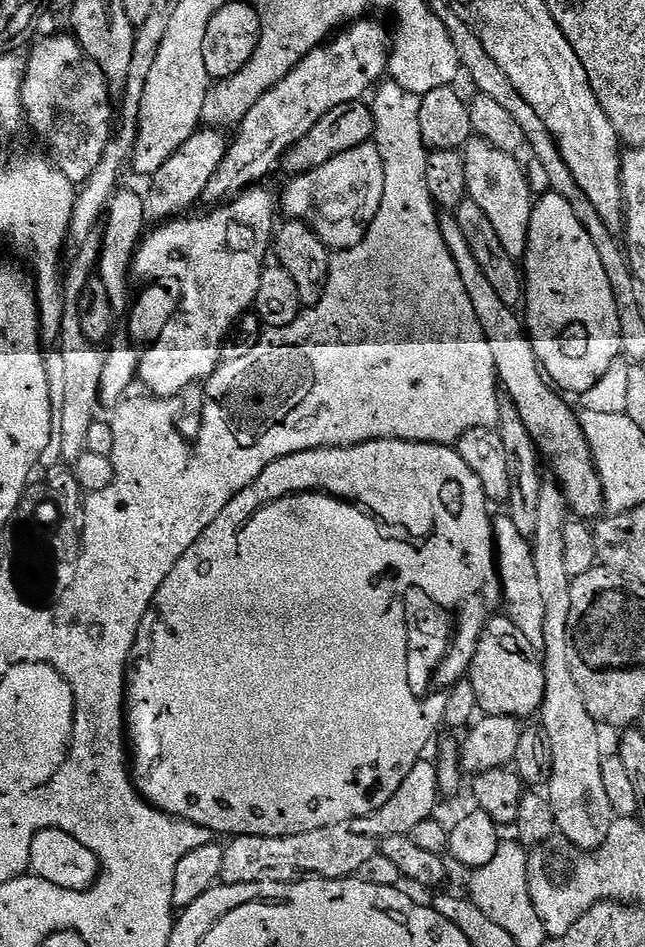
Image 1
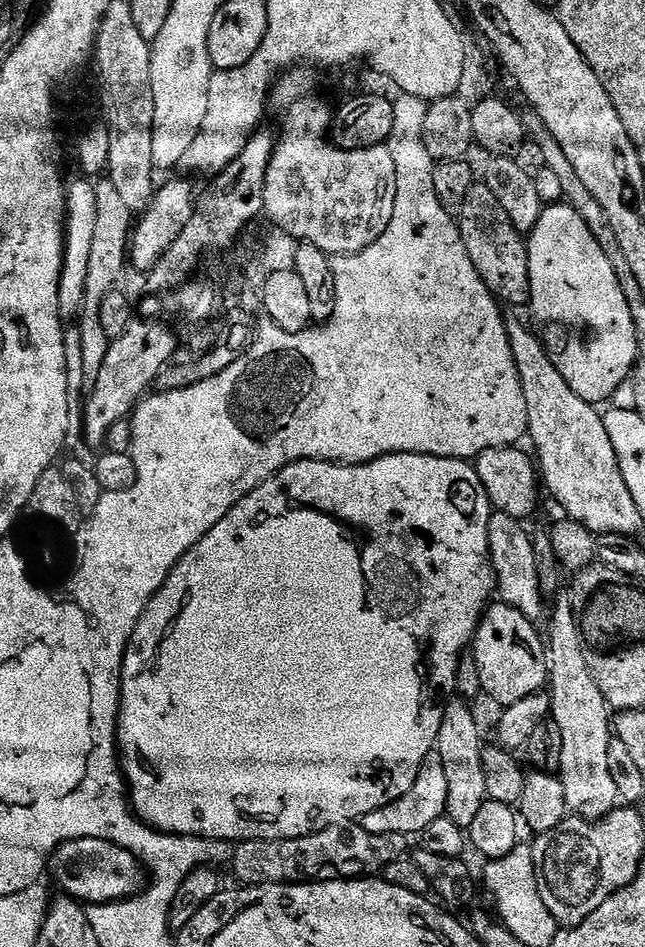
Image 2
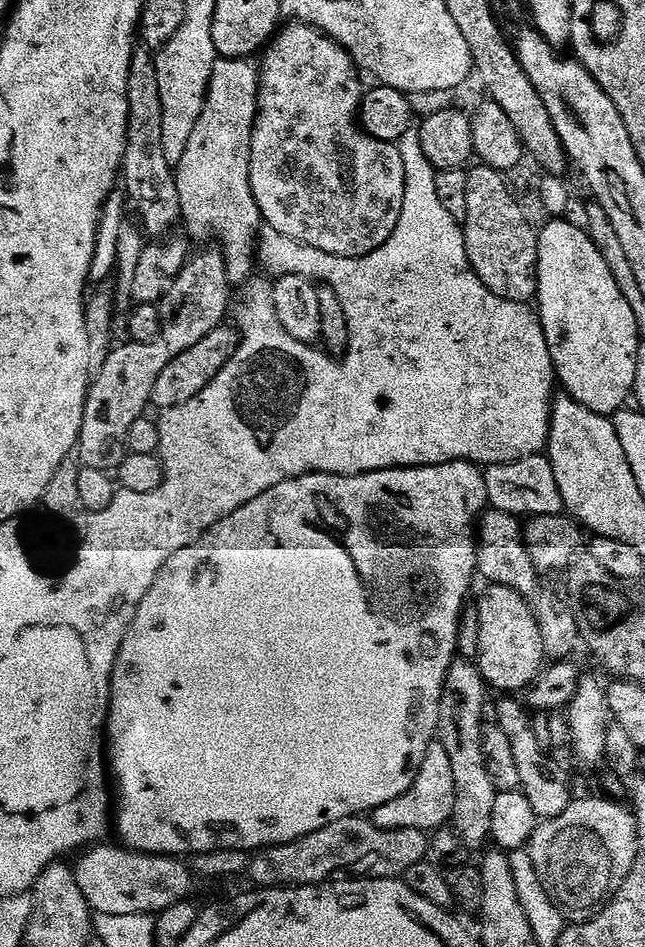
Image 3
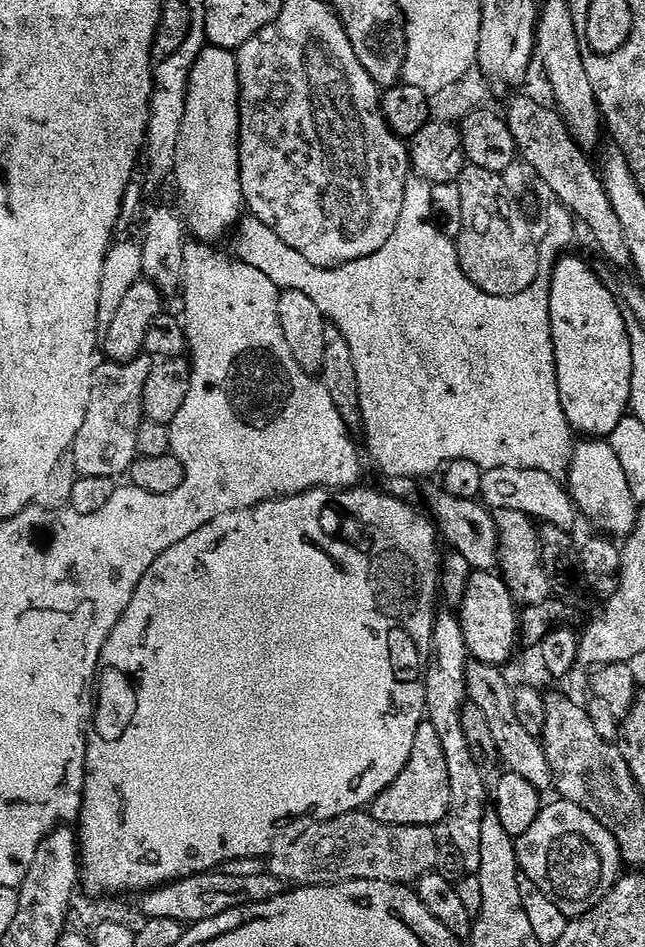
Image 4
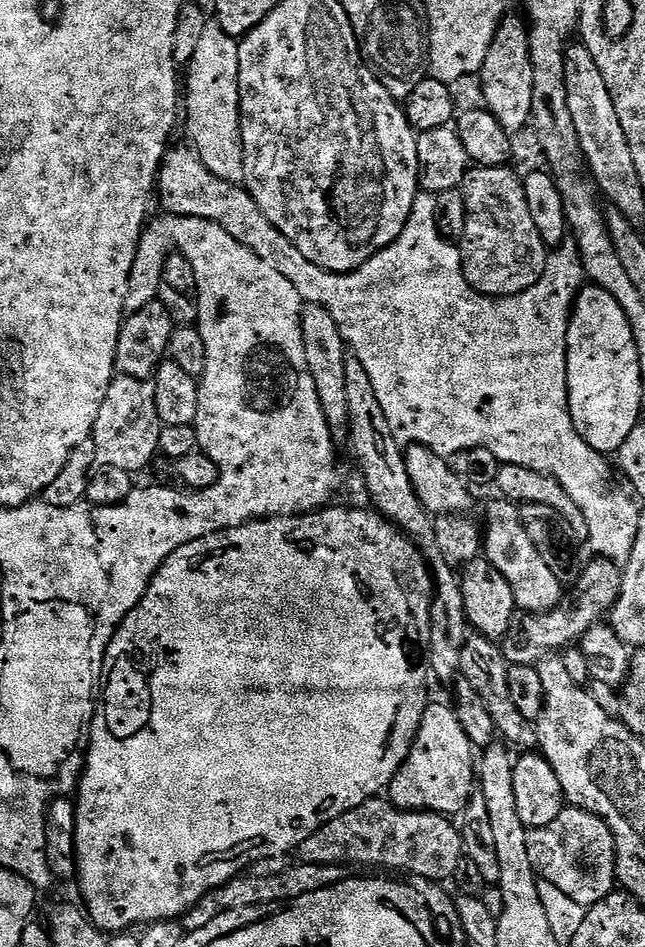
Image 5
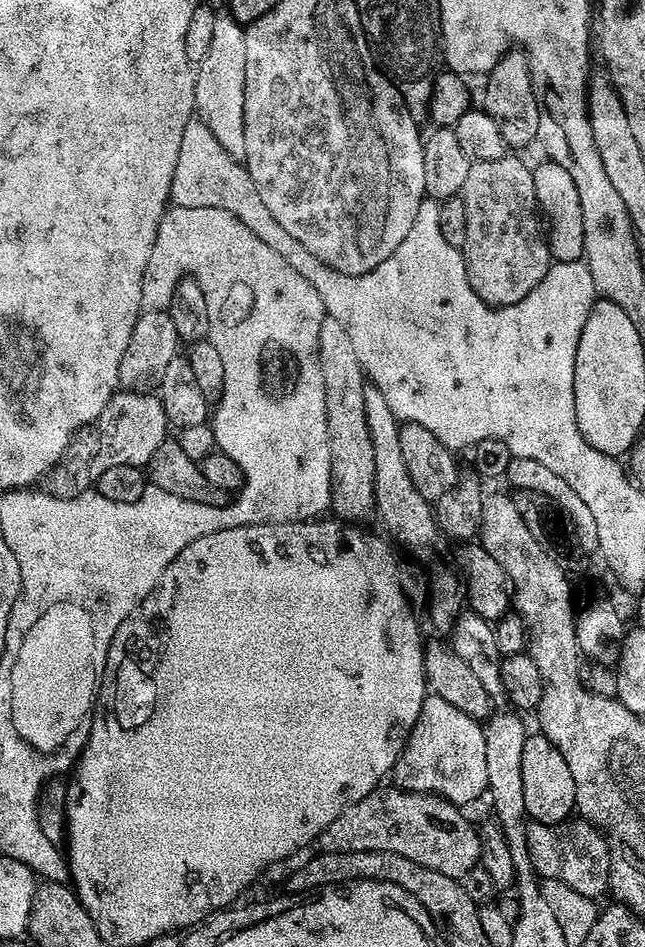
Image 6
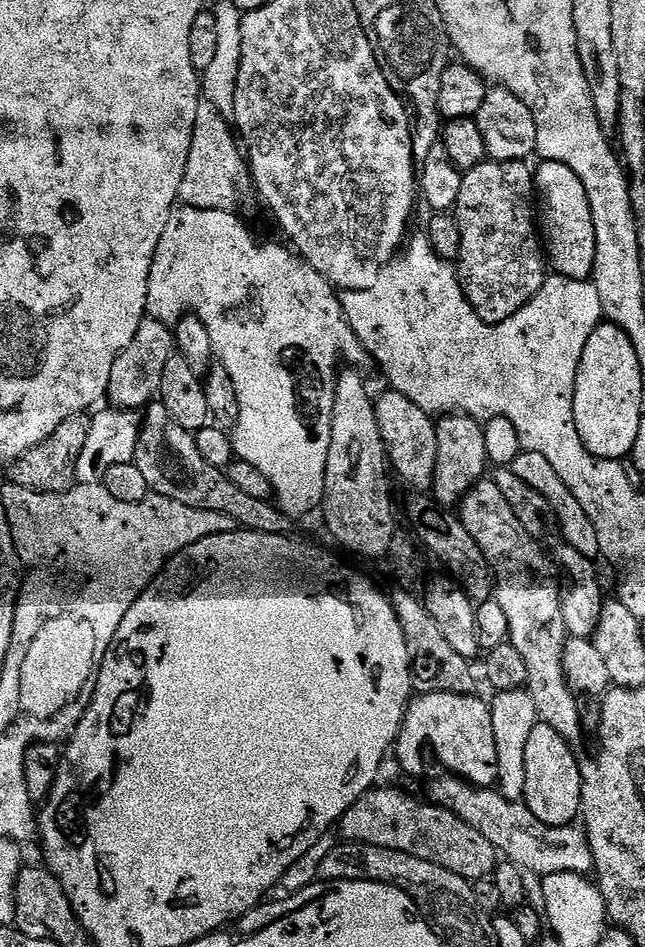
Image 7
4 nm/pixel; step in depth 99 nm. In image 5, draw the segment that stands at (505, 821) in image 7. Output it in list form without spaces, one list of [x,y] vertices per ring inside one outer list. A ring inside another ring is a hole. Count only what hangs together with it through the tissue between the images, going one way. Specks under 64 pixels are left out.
[[[569,807],[545,828],[535,829],[528,849],[537,877],[560,887],[564,894],[585,909],[594,907],[599,900],[617,891],[614,834],[602,818],[586,810]]]

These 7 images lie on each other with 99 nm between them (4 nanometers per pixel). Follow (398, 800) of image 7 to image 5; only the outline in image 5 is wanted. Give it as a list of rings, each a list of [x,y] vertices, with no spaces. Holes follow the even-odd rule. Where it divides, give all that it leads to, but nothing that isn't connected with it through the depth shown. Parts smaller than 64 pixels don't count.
[[[373,798],[362,806],[326,822],[306,842],[302,842],[298,849],[298,856],[305,864],[365,864],[368,868],[389,868],[389,873],[408,872],[409,877],[421,876],[427,880],[448,882],[448,879],[460,868],[460,859],[465,859],[466,849],[464,838],[459,827],[452,825],[449,817],[439,812],[404,812],[395,808],[387,798]]]

